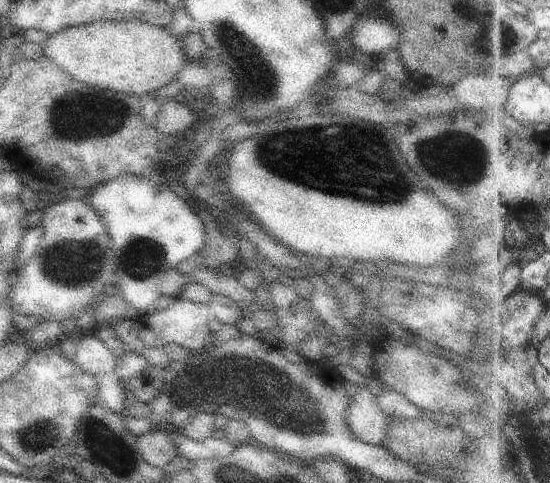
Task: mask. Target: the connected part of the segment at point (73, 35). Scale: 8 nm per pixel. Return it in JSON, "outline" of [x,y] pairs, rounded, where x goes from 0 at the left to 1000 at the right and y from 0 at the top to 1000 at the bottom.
{"outline":[[[253,39],[175,43],[127,56],[91,72],[76,95],[80,114],[131,164],[256,205],[289,188],[316,164],[325,166],[340,122],[333,89],[316,81],[304,56]]]}

